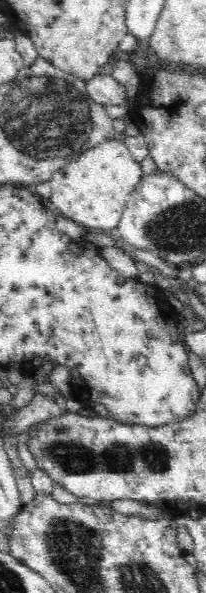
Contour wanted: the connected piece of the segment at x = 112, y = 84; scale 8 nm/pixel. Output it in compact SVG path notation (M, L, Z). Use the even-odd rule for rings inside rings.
M94 74L85 81L88 97L100 105L128 103L125 89L111 74Z

